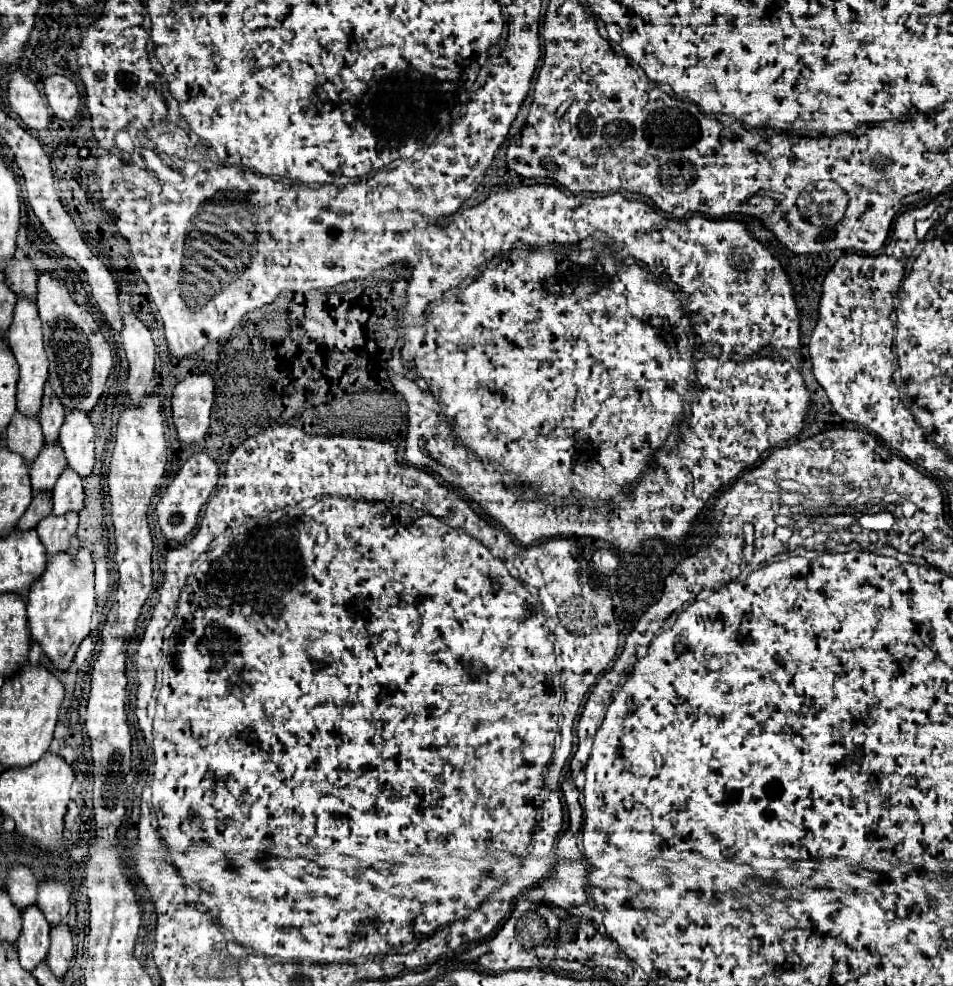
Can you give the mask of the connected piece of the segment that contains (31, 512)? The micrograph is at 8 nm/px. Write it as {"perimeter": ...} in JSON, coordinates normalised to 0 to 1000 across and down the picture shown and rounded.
{"perimeter":[[[37,499],[30,515],[24,519],[18,535],[37,535],[37,531],[45,525],[54,521],[54,499]]]}

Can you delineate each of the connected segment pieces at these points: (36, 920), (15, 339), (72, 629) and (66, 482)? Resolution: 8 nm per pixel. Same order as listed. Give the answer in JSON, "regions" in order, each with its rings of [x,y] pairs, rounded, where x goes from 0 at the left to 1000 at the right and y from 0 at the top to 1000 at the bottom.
{"regions":[[[[33,917],[33,921],[22,923],[22,949],[18,953],[18,963],[20,963],[20,974],[24,982],[35,984],[37,978],[47,974],[49,963],[51,963],[51,941],[49,931],[45,925],[39,921],[39,917]]],[[[18,300],[18,308],[14,314],[14,327],[7,335],[7,347],[12,357],[20,369],[20,387],[18,387],[18,414],[28,422],[41,420],[41,410],[45,402],[45,389],[49,385],[49,361],[45,357],[45,339],[43,339],[43,325],[39,316],[39,308],[28,300]]],[[[77,544],[77,552],[68,560],[60,560],[49,568],[47,580],[33,592],[28,600],[28,627],[33,647],[39,649],[49,663],[49,667],[62,677],[70,680],[81,655],[95,641],[95,629],[100,621],[100,574],[95,558],[81,550]]],[[[68,473],[56,495],[56,519],[58,521],[66,521],[72,517],[83,519],[87,515],[87,505],[89,501],[83,481],[77,479],[72,473]]]]}

